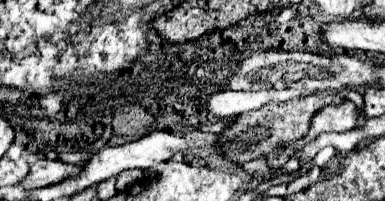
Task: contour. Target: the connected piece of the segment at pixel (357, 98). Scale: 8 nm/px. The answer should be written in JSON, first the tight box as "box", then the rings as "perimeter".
{"box":[331,88,363,107],"perimeter":[[[342,88],[340,90],[331,91],[334,94],[339,94],[344,99],[352,101],[356,106],[363,107],[363,95],[355,90],[351,90],[349,88]]]}

